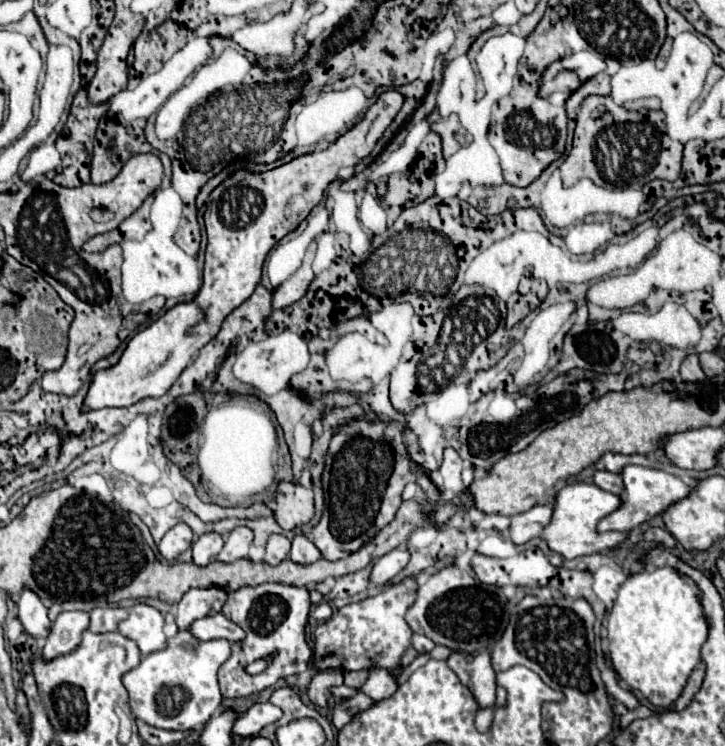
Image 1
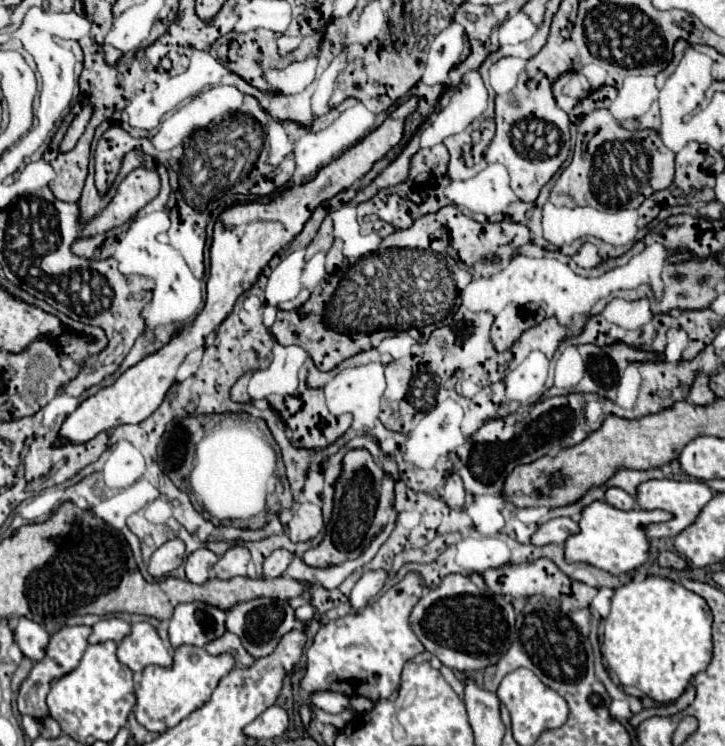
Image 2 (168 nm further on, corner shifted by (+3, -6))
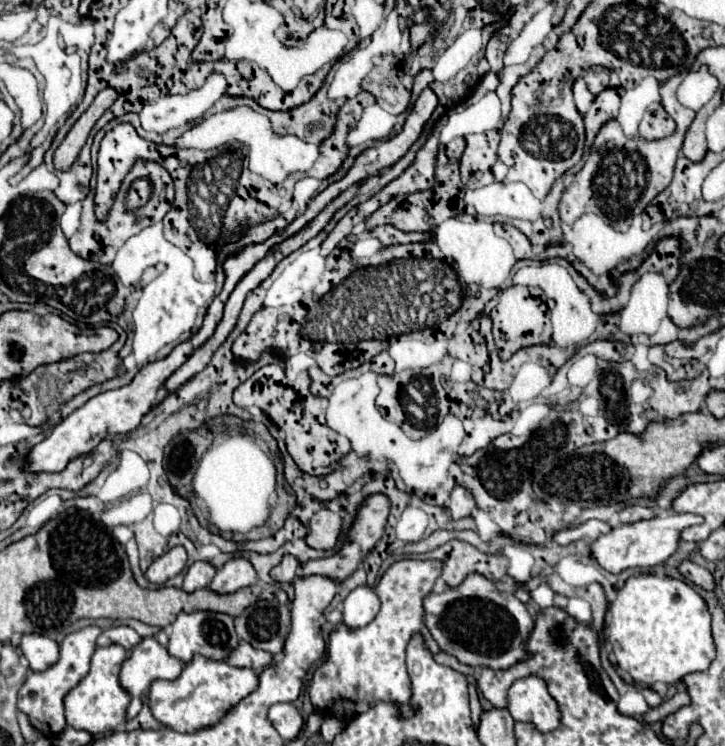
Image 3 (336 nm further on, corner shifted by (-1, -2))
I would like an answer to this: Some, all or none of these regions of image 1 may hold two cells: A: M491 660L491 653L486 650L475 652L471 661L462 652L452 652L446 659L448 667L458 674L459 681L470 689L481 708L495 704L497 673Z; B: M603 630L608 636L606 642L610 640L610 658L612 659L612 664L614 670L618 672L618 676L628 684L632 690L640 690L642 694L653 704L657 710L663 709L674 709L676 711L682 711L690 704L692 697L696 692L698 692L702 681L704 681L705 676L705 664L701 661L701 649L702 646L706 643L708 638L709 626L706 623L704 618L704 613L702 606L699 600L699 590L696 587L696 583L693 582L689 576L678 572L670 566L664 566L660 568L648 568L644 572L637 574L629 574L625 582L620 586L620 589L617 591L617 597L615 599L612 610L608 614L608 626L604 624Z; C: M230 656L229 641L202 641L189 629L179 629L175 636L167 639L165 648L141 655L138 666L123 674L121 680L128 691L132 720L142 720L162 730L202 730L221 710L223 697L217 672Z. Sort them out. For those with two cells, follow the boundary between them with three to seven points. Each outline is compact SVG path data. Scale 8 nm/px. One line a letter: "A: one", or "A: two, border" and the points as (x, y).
A: one
B: two, border (701, 661), (687, 677), (672, 707)
C: one

